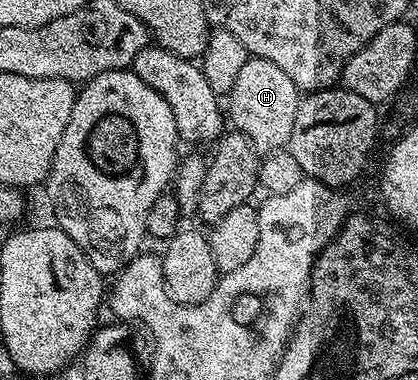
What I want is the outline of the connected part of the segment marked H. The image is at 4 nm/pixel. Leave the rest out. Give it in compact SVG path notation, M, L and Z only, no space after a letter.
M248 57L245 65L241 65L241 73L233 81L233 89L225 99L225 111L229 116L232 128L249 139L255 154L262 157L286 148L293 133L293 117L297 117L297 109L301 92L289 76L273 61Z

